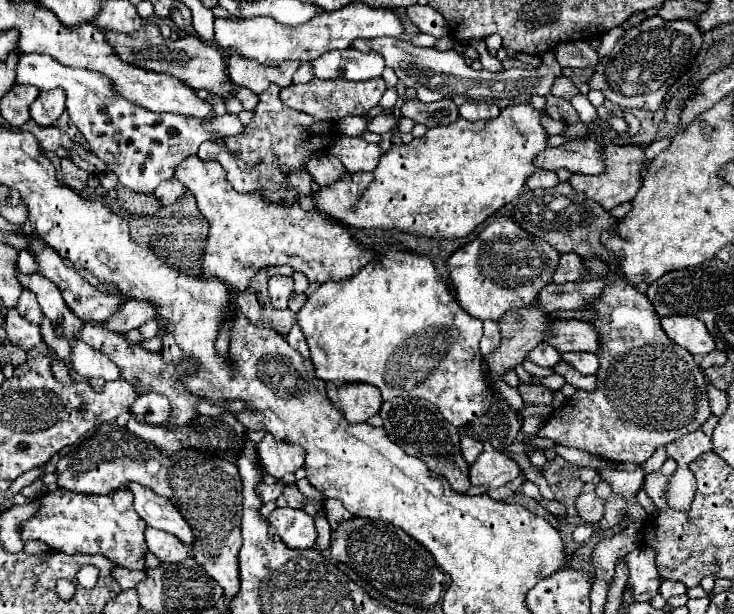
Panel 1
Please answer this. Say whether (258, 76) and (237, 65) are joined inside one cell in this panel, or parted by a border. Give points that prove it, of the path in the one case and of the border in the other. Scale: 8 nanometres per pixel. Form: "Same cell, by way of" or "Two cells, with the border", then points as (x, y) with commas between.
Same cell, by way of (249, 74)

